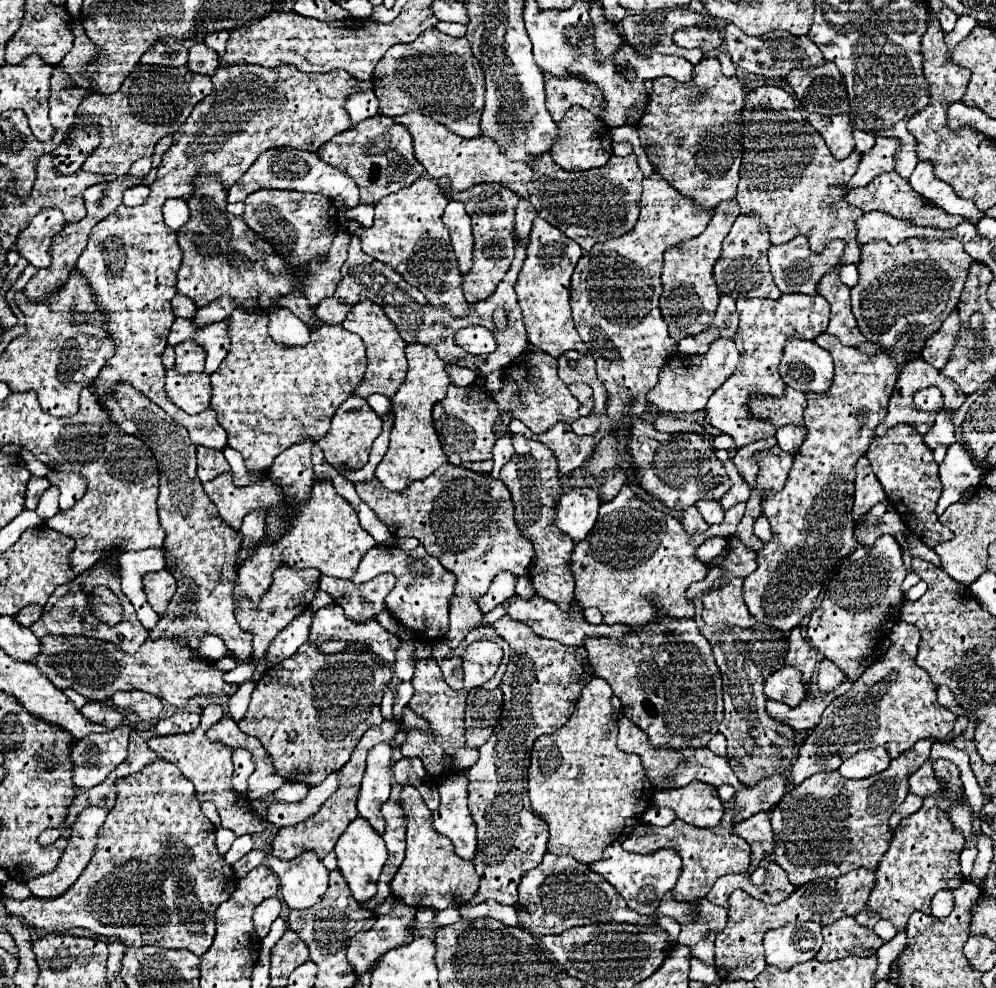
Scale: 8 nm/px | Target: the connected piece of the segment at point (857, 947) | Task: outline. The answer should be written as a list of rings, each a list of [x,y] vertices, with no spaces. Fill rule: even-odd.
[[[842,917],[830,925],[822,927],[824,945],[818,951],[818,961],[836,961],[846,955],[872,955],[884,945],[880,937],[856,923],[854,917]]]

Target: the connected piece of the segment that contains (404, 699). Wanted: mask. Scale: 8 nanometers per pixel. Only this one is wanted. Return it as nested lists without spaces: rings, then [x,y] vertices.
[[[402,683],[396,687],[396,703],[394,703],[394,719],[400,719],[402,715],[402,707],[410,701],[414,689],[410,683]]]

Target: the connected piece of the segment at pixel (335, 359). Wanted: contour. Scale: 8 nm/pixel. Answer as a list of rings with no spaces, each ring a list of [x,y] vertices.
[[[234,309],[228,317],[228,337],[230,349],[220,367],[210,375],[212,381],[212,403],[210,407],[218,413],[218,423],[228,433],[228,445],[242,453],[248,471],[268,471],[272,461],[294,441],[302,437],[312,437],[318,441],[330,429],[332,415],[348,399],[348,395],[358,387],[366,371],[366,355],[362,339],[356,333],[346,331],[342,325],[330,327],[322,325],[312,329],[310,343],[298,349],[282,347],[270,341],[268,335],[268,315],[266,313],[244,313]]]

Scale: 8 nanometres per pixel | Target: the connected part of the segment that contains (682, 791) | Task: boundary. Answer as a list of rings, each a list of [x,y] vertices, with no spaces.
[[[700,781],[678,789],[658,789],[654,793],[654,805],[670,807],[676,817],[694,827],[718,827],[724,815],[716,787]]]

